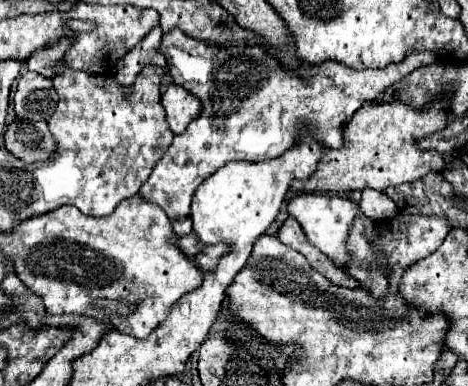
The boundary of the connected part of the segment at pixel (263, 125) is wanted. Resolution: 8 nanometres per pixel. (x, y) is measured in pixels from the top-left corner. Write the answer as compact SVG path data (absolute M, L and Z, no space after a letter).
M171 30L169 34L163 36L163 44L159 50L163 50L163 54L167 56L167 66L169 66L169 74L173 76L173 82L183 86L185 90L209 90L209 100L203 102L205 106L229 106L229 114L217 114L217 112L201 114L187 126L183 134L177 134L169 150L153 168L151 176L139 188L137 194L143 200L161 206L167 212L169 220L189 218L191 196L197 190L197 186L231 160L257 162L257 160L279 158L283 152L299 144L303 134L309 134L311 138L315 138L323 148L343 146L343 128L351 120L357 108L361 108L365 102L375 100L377 94L381 94L387 86L399 82L407 72L413 72L415 68L431 64L435 60L433 52L411 52L407 54L403 62L391 64L379 70L353 70L335 60L327 60L319 66L305 64L299 72L291 74L291 72L285 72L279 66L279 62L271 58L267 50L263 50L263 46L257 46L257 44L255 46L233 44L233 46L235 48L229 48L229 46L217 48L215 44L205 44L203 40L191 38L181 30Z

